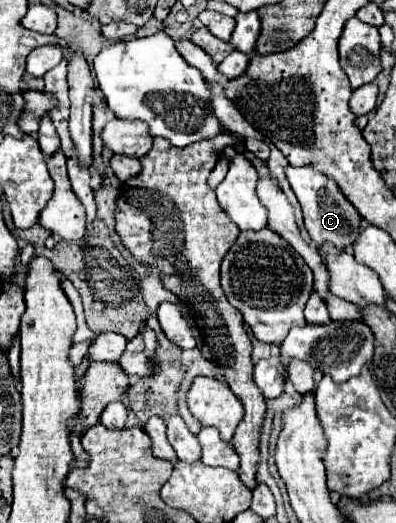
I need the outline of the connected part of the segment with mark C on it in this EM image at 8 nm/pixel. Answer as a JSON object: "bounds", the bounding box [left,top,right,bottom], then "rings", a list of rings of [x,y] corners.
{"bounds":[286,165,362,251],"rings":[[[312,165],[286,167],[286,177],[302,205],[306,231],[310,233],[310,239],[316,243],[316,247],[322,247],[324,243],[332,243],[340,251],[352,247],[354,241],[360,237],[362,219],[360,219],[358,211],[354,209],[354,205],[342,195],[338,185],[334,181],[326,179],[326,175],[316,171]]]}

